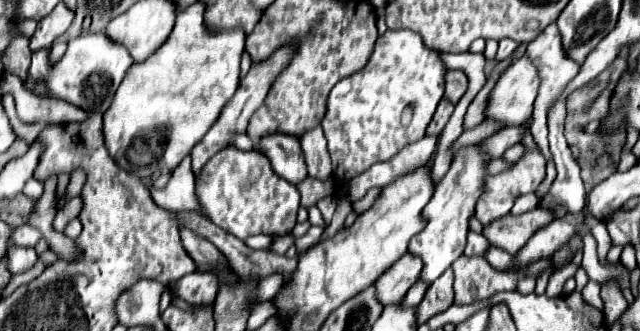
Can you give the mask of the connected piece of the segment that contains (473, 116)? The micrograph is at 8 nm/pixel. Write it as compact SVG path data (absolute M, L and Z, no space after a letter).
M514 52L507 59L503 60L496 66L489 80L487 80L484 87L480 90L468 107L468 110L464 116L464 130L472 129L484 121L484 110L490 93L500 75L510 66L513 56Z

